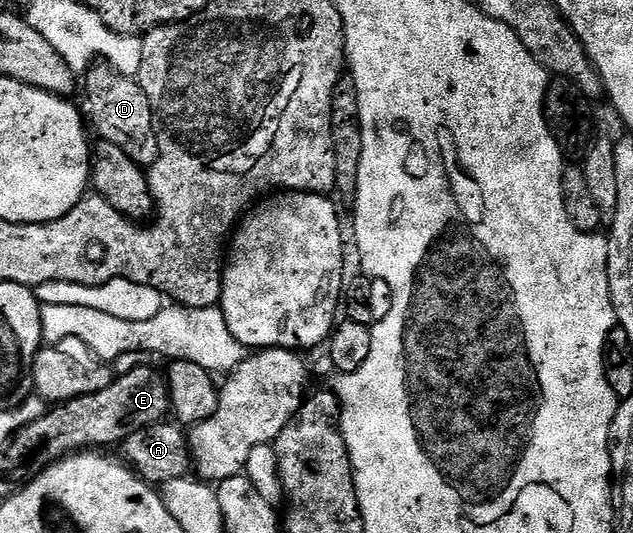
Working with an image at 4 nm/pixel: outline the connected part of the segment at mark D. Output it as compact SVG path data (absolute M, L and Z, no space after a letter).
M95 63L86 70L86 105L89 124L99 134L101 140L120 147L132 159L143 167L156 163L158 158L158 126L154 124L154 112L148 103L148 95L138 86L133 77L125 77L111 65Z

